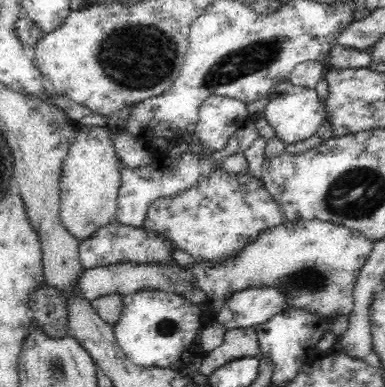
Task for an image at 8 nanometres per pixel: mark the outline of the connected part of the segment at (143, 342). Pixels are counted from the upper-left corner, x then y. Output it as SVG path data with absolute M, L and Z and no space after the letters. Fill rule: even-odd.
M151 289L123 298L120 319L114 325L115 337L135 365L181 371L184 365L199 356L202 330L214 321L212 316L204 314L199 304L175 293Z

